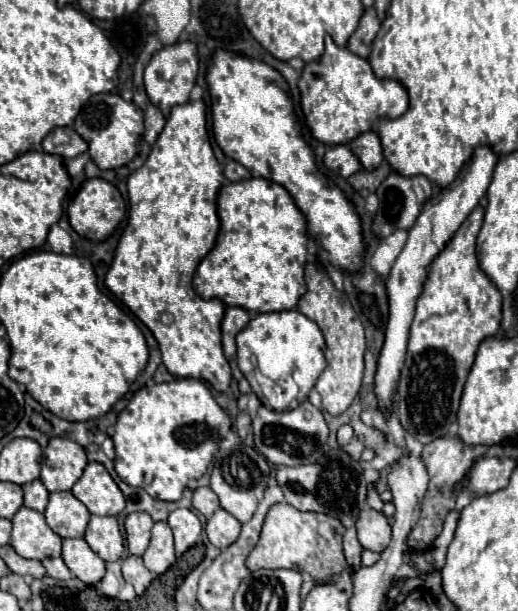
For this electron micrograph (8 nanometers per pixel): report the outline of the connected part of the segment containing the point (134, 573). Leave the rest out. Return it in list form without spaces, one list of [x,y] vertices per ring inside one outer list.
[[[129,555],[123,561],[123,577],[127,583],[131,583],[135,587],[137,595],[143,595],[145,589],[149,587],[149,583],[153,581],[153,573],[143,565],[143,559],[135,557],[135,555]]]

